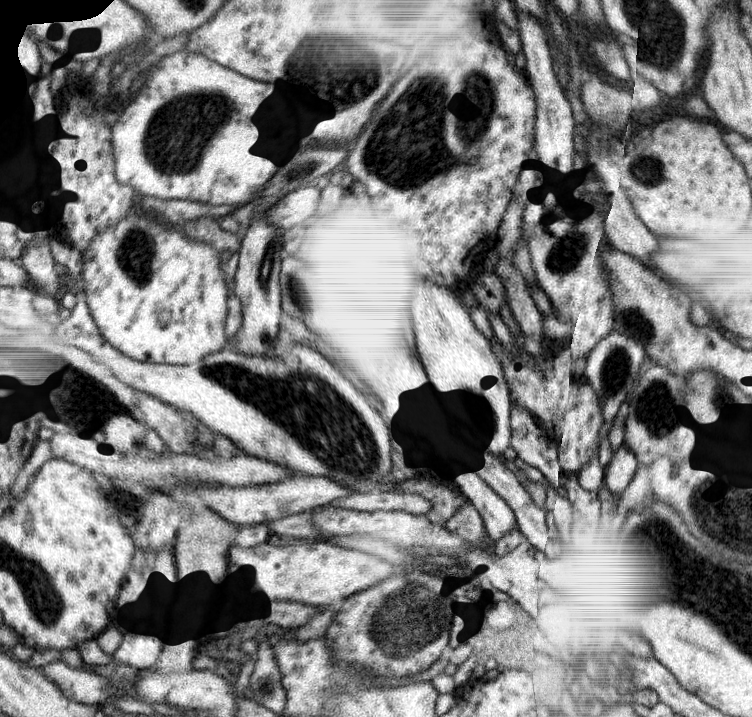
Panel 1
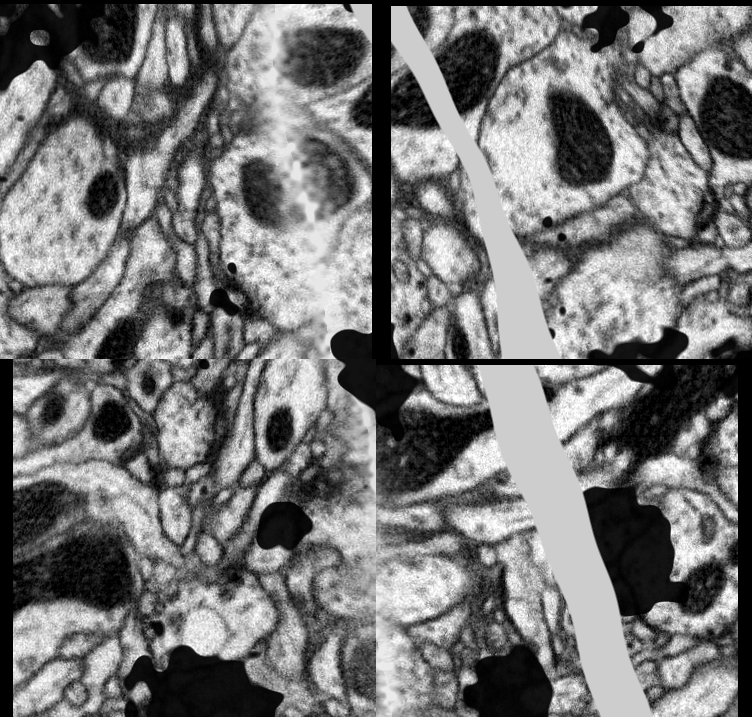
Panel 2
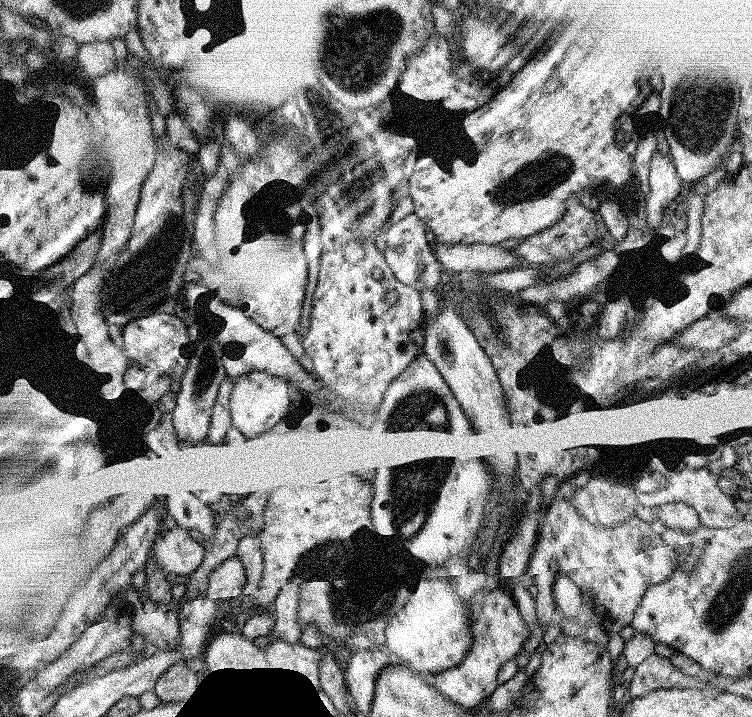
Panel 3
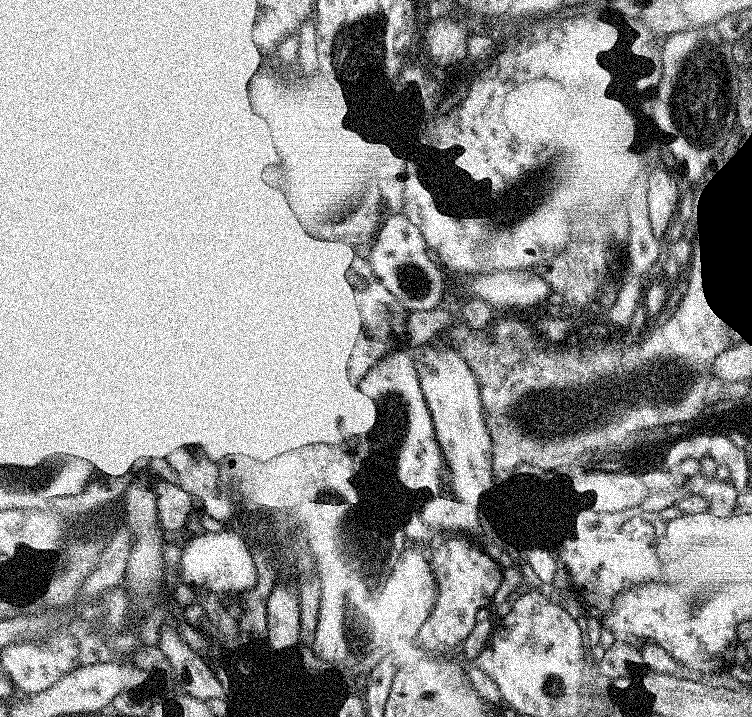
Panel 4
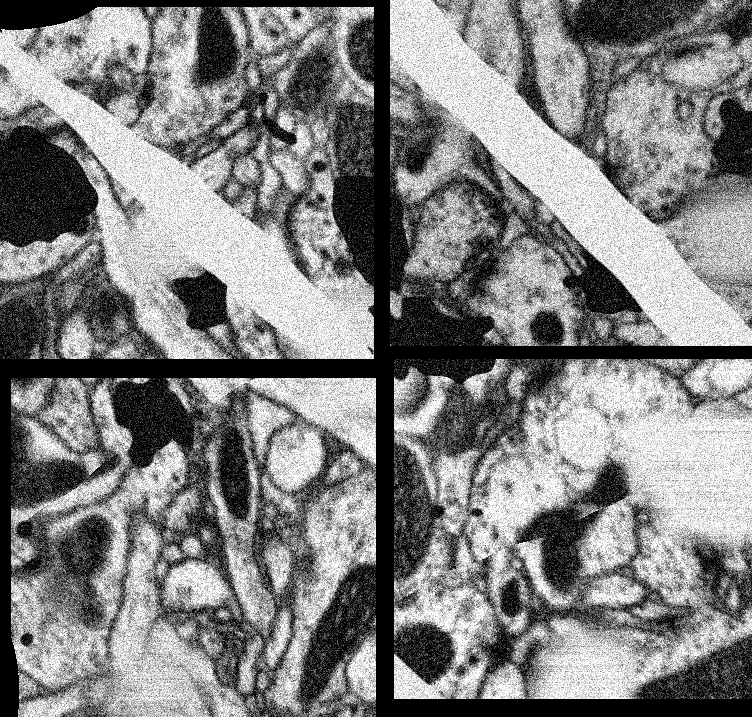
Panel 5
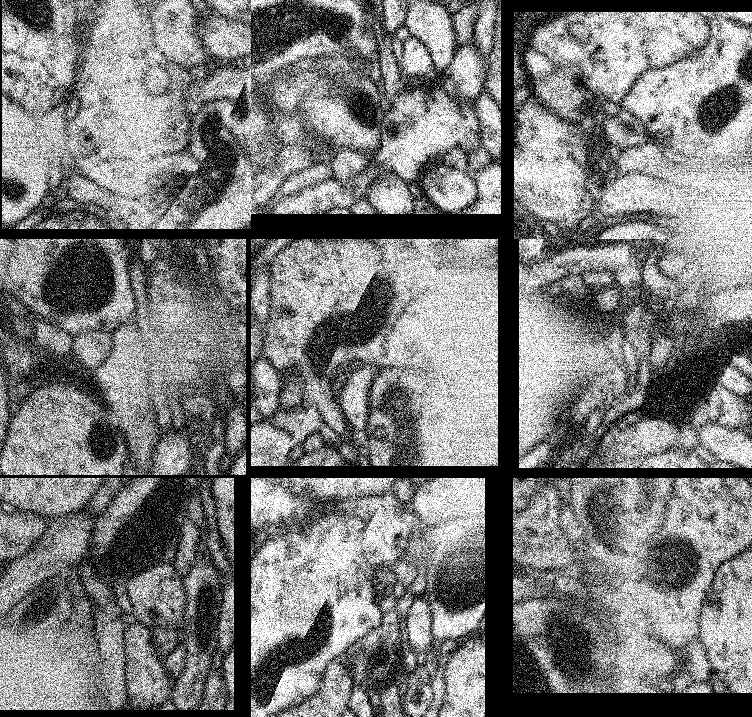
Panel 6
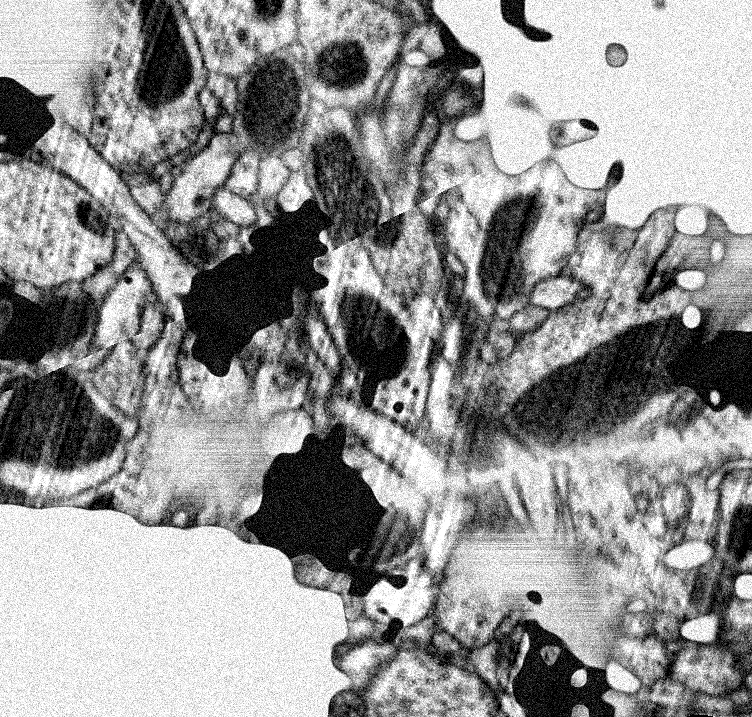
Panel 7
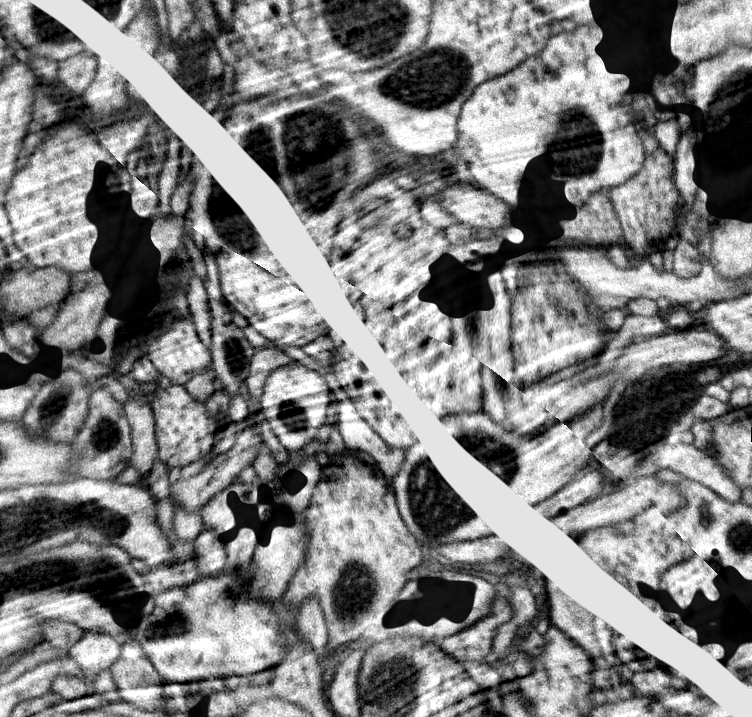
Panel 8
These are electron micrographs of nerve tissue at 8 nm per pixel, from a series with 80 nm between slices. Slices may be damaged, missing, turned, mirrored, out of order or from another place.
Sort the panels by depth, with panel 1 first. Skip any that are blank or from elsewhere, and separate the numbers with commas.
1, 2, 8, 6, 3, 4, 5, 7

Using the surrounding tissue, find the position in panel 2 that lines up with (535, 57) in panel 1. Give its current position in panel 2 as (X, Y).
(205, 129)

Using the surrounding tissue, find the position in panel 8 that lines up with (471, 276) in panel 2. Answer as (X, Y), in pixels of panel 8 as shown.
(487, 215)

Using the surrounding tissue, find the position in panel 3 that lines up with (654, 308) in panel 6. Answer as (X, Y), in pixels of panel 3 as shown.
(601, 334)

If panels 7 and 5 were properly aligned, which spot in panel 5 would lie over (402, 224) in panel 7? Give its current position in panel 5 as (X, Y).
(423, 556)

